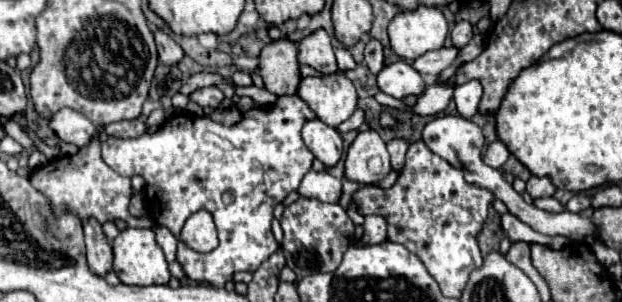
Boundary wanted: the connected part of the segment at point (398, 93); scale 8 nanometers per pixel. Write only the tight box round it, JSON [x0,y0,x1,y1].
[377,60,425,100]

